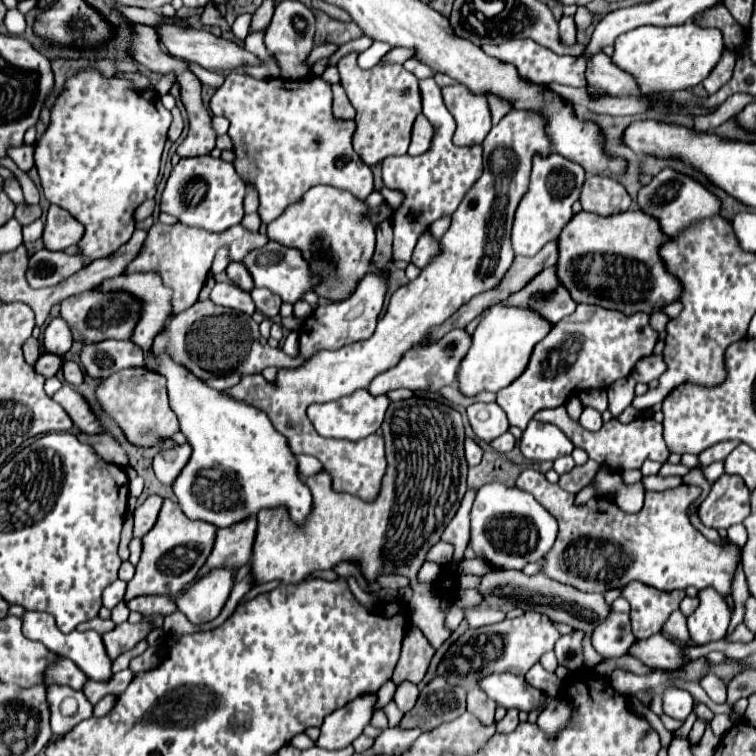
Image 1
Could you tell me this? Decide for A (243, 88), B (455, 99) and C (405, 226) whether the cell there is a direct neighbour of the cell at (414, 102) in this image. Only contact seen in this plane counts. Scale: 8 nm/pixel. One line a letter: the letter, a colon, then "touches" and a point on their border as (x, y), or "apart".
A: touches (353, 146)
B: apart
C: touches (421, 96)

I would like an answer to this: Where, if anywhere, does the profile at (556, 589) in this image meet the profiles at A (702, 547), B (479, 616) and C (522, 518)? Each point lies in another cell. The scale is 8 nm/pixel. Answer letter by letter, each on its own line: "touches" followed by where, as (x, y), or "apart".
A: touches (564, 582)
B: touches (492, 607)
C: touches (506, 568)

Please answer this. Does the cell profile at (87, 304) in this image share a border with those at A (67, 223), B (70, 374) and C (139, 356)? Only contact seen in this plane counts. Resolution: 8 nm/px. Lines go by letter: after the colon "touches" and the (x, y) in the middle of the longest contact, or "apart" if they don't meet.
A: apart
B: apart
C: touches (106, 340)

